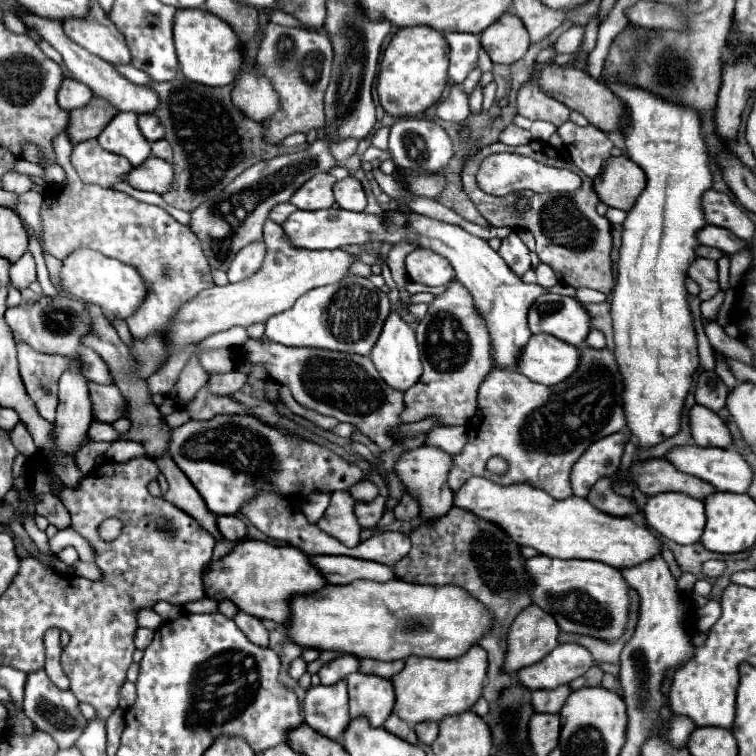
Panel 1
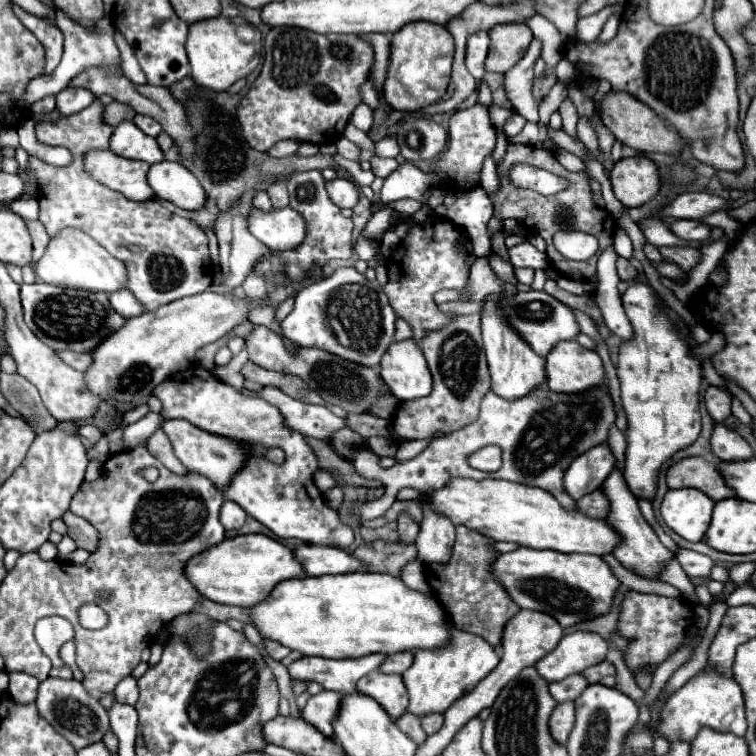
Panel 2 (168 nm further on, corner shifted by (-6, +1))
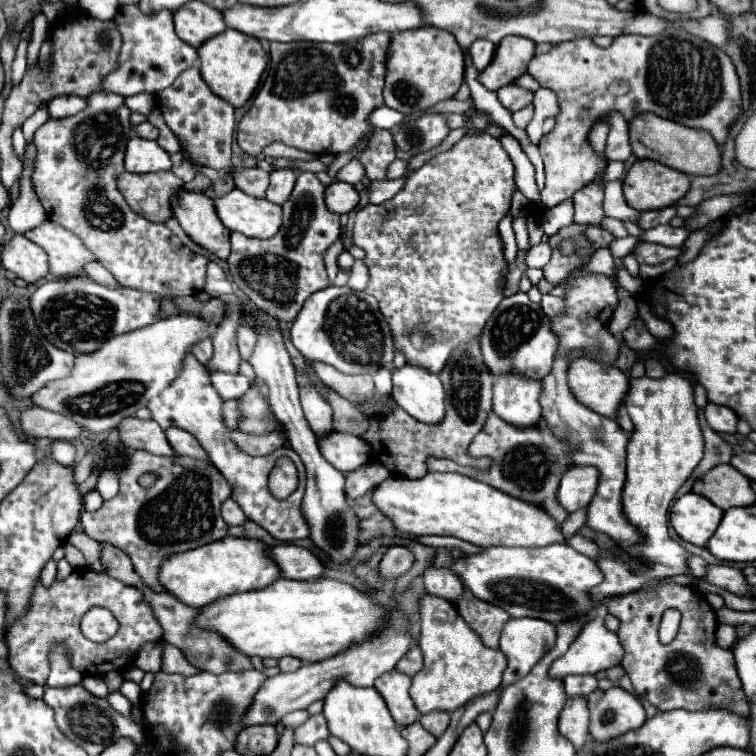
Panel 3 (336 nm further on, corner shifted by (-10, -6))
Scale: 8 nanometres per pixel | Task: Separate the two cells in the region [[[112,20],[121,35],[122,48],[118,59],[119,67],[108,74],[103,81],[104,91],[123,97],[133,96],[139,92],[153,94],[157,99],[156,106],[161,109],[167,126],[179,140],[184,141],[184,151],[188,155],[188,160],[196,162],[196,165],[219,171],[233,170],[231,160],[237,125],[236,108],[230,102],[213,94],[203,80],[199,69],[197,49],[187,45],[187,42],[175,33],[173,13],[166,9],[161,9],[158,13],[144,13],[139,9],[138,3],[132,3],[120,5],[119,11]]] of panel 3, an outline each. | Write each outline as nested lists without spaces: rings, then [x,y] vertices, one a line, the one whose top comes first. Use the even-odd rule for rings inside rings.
[[[138,3],[120,5],[112,20],[121,35],[122,48],[118,59],[119,67],[103,81],[104,91],[123,97],[147,92],[156,97],[159,91],[171,86],[179,74],[199,66],[197,49],[187,45],[175,33],[173,13],[170,10],[144,13]]]
[[[199,66],[188,68],[175,79],[165,90],[156,94],[158,106],[172,133],[184,141],[184,151],[188,160],[196,165],[229,172],[231,165],[232,147],[235,142],[236,116],[234,106],[211,92],[209,86],[200,74]]]

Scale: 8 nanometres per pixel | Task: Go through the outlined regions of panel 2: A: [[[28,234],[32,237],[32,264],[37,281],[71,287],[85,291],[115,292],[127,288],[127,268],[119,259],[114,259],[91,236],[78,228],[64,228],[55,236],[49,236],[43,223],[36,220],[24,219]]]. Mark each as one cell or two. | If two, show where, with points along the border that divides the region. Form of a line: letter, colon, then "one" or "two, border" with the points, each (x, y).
A: two, border (50, 236), (42, 254), (34, 264)

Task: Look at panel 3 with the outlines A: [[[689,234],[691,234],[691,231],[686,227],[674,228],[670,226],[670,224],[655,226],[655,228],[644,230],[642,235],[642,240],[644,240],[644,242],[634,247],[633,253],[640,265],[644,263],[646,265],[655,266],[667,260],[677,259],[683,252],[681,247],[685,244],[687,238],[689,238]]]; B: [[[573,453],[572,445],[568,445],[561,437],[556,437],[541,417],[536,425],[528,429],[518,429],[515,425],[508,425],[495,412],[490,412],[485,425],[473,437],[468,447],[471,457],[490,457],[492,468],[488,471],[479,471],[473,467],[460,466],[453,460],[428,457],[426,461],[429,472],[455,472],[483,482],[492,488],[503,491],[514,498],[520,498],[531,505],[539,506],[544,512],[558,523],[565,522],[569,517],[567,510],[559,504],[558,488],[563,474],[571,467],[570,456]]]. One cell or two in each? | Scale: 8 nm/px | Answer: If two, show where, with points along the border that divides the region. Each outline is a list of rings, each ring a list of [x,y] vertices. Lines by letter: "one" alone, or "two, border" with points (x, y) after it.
A: two, border (644, 242), (651, 241), (680, 248)
B: one

